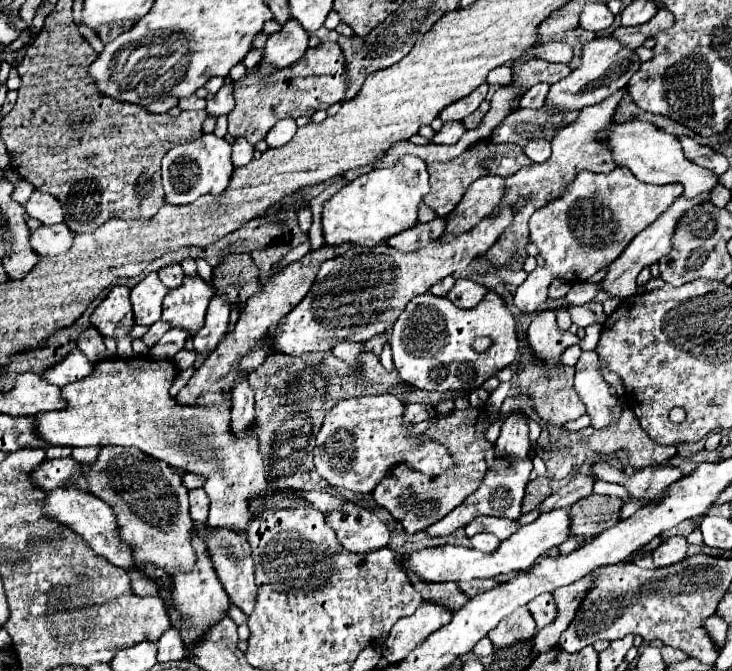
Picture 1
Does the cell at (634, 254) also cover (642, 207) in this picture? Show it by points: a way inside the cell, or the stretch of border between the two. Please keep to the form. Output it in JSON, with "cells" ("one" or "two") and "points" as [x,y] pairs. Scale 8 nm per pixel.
{"cells":"two","points":[[616,259],[619,258],[619,255],[623,254],[627,245],[631,244],[635,235],[646,229],[661,213]]}

